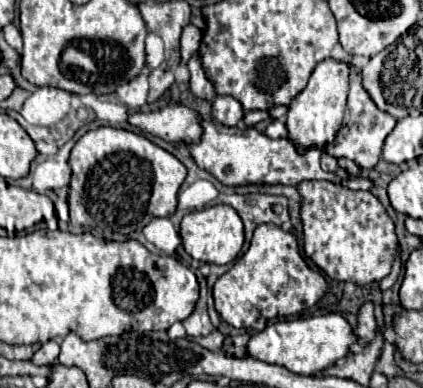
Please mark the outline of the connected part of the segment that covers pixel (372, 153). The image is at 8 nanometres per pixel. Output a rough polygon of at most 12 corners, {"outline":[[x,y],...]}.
{"outline":[[350,72],[346,122],[324,152],[370,170],[396,126]]}

